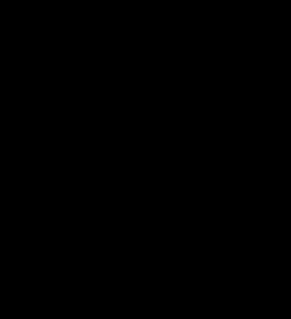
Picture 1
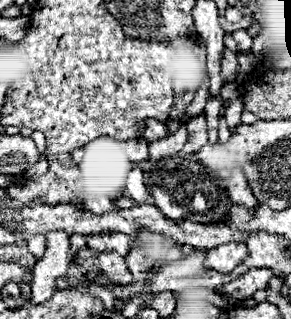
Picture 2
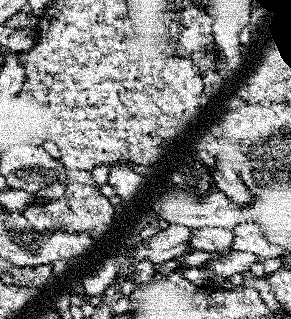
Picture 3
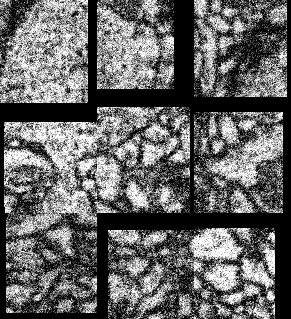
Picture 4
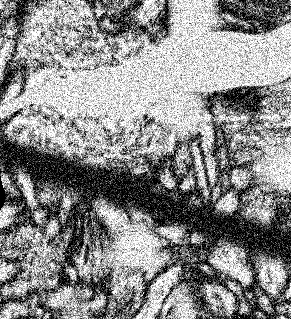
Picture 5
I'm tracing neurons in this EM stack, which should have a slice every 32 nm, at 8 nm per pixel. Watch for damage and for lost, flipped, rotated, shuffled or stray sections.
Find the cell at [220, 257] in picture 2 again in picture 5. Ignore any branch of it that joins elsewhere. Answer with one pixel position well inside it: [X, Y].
[275, 269]

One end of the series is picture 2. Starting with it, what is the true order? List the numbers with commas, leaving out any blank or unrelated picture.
2, 3, 4, 5

